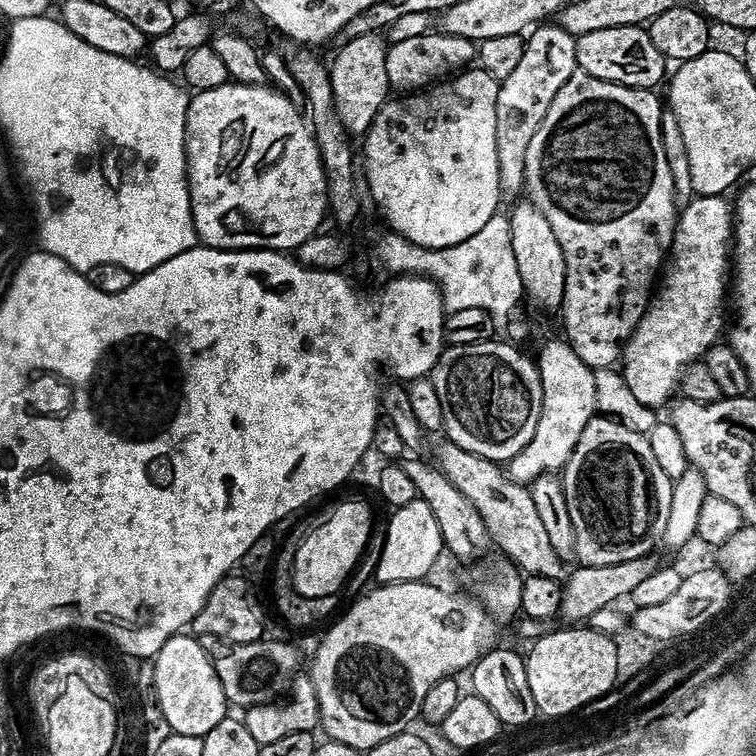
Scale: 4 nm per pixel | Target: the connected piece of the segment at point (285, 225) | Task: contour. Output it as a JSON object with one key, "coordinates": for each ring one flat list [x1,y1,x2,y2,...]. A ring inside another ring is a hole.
{"coordinates":[[229,82,222,86,214,86,210,90,199,90,188,101,186,116,186,154,188,155,188,189,190,190,190,206,196,234,201,245,209,248,275,248,277,252,295,250,306,238,321,231,320,224,329,215,328,211,328,179,324,173,324,162,316,145,316,135,301,111,284,92,275,92,267,88,267,83,242,84]]}

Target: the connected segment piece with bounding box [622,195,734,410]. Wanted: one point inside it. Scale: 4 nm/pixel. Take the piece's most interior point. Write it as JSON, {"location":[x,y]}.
{"location":[685,318]}

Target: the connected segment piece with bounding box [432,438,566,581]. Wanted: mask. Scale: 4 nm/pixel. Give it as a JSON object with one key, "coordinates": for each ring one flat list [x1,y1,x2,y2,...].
{"coordinates":[[440,438,433,446,432,452,436,455,435,467,444,472,446,478,450,478,450,482,454,482,454,486,458,486,458,490,470,500,474,510,482,514,482,522,486,522,488,533,492,535,492,544,500,547,509,556,505,557,521,573,545,576,558,581,565,579,566,562,550,543,534,506,531,491,525,485,511,480,507,471,497,461,462,450,462,446,458,446,453,440]]}

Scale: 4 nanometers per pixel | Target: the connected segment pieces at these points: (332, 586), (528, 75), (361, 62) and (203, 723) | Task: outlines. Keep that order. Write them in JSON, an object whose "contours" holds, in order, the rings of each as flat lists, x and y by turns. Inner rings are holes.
{"contours":[[[344,500,317,528,304,536,292,556,292,585,306,598,336,596,356,568,368,535,372,532,372,512,364,500]],[[544,22,531,29,527,37,522,62,506,78,500,81,498,90,498,126,495,130,498,146,498,182,505,197,525,191,526,150,530,138,542,126,554,94,566,86,566,82,578,71,576,66,576,37,560,28,555,22]],[[370,32,344,40,341,45,336,57,330,60,328,69,334,90,334,106,338,110,338,118,342,118,342,126,346,126,353,137,360,138,367,133,378,110,382,110,382,106,390,99,386,74,389,41,380,32]],[[177,634,172,636,158,650,154,657,154,703,161,708,165,725,178,734,204,736,218,722,229,715,230,705,218,682,218,674,208,657,208,651,200,644,195,635]]]}

